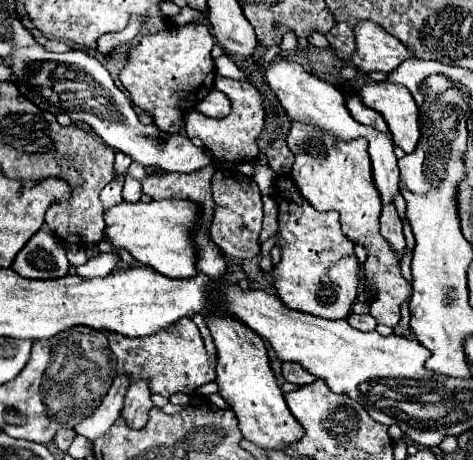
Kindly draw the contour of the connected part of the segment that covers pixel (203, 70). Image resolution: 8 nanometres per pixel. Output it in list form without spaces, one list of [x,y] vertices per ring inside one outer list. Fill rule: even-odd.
[[[201,22],[143,36],[141,42],[129,50],[129,62],[121,70],[119,80],[129,92],[133,104],[149,112],[159,130],[181,132],[183,128],[181,102],[195,106],[213,90],[215,82],[215,64],[211,58],[213,46],[215,38],[211,36],[209,28]]]

